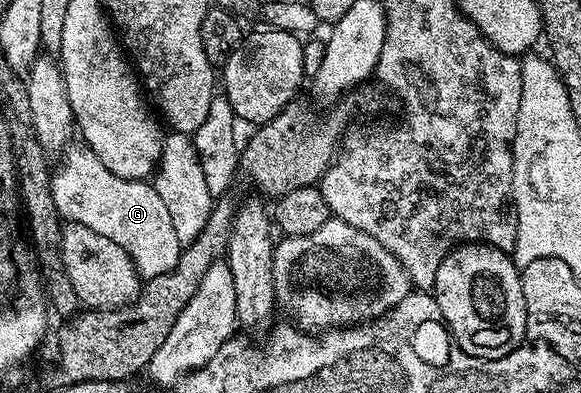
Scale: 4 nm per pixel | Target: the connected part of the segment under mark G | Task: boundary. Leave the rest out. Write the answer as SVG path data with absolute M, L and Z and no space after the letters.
M84 145L70 146L60 159L61 164L58 167L56 164L52 172L50 187L62 220L78 223L115 241L133 258L137 274L146 280L177 267L183 244L175 237L171 213L167 213L167 205L163 205L152 182L115 177L93 150Z

